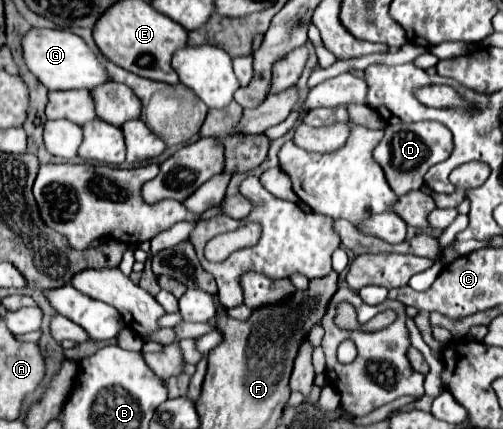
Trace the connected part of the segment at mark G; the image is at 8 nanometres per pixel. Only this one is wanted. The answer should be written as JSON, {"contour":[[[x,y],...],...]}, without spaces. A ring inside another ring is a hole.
{"contour":[[[32,28],[24,36],[24,60],[32,74],[48,88],[48,90],[92,90],[110,80],[108,70],[102,66],[98,54],[90,50],[84,38],[76,36],[70,30],[46,30]]]}

